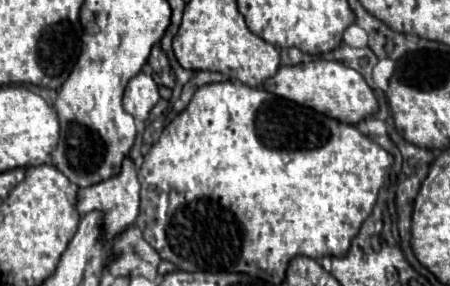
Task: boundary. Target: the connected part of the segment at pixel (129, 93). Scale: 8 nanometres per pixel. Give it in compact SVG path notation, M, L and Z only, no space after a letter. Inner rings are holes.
M140 72L138 76L134 76L124 92L124 110L128 114L132 114L136 120L148 120L150 110L156 106L156 102L160 100L158 94L158 86L152 80L152 76Z

